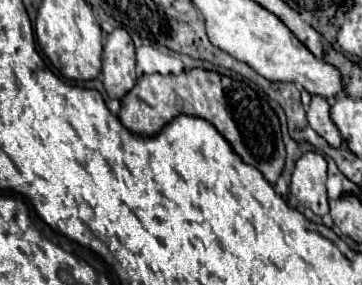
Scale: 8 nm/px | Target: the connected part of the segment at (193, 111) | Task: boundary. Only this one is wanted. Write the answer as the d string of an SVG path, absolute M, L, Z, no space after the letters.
M200 68L182 72L178 76L150 74L138 78L134 90L130 90L130 94L126 94L126 98L122 100L120 122L132 134L156 136L178 114L208 120L226 138L226 142L242 158L242 162L260 170L270 184L276 184L278 176L284 170L286 150L280 136L280 122L260 90L252 90L252 86L244 82L236 82L228 76Z

